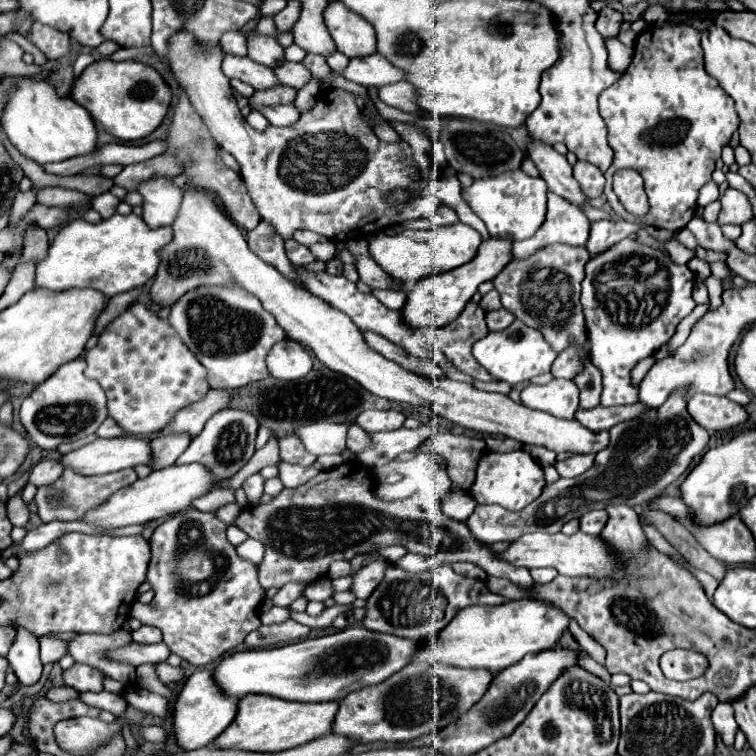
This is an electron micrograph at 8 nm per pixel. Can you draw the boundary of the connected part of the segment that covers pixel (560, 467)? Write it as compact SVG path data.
M576 455L576 457L568 457L558 461L554 467L560 473L560 477L578 477L584 471L588 471L594 463L592 455Z

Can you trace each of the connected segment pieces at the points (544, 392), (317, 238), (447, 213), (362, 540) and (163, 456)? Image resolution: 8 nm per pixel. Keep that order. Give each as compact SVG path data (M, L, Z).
M552 379L546 385L528 385L520 391L520 403L562 419L572 419L578 409L578 387L568 379Z
M296 231L294 233L294 239L306 247L310 247L312 243L320 243L320 241L330 241L330 239L324 239L322 235L316 235L316 233L310 233L310 231Z
M440 205L440 209L430 217L430 223L436 227L436 225L440 225L440 227L446 227L446 225L452 225L452 223L458 223L460 219L458 219L458 215L456 215L456 211L454 209L450 209L448 205Z
M352 461L352 463L342 463L340 467L332 471L322 471L316 475L312 481L308 481L302 487L296 489L282 489L278 497L274 497L266 505L250 505L246 507L238 519L236 527L246 531L250 537L258 539L264 543L264 559L258 565L258 579L264 589L270 587L284 587L290 581L316 581L318 577L324 577L328 573L328 567L332 561L344 559L352 561L356 555L372 553L374 549L382 549L388 545L402 545L410 553L420 553L420 555L436 555L436 553L446 553L446 563L456 563L456 561L470 561L484 569L492 577L506 577L522 587L530 587L532 579L526 567L512 567L510 563L500 563L496 559L496 551L490 547L480 547L476 539L472 539L472 533L468 531L468 525L464 521L450 519L442 513L438 507L438 515L430 515L424 505L420 495L412 495L406 499L398 501L384 501L374 493L374 475L370 469L364 465Z
M168 435L150 441L152 443L152 463L150 469L158 471L168 465L174 465L174 461L186 451L190 443L190 435Z

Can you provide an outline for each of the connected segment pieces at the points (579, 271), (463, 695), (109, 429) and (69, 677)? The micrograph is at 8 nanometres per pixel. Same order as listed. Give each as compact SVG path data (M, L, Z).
M548 245L526 259L510 261L498 277L494 289L500 293L502 307L532 329L538 329L550 347L560 353L570 345L586 347L586 327L580 305L580 283L584 279L584 265L590 261L586 247Z
M408 665L402 671L388 677L384 683L376 687L364 687L364 691L354 691L340 701L340 709L334 719L334 733L356 739L358 743L372 743L372 741L386 741L386 743L402 743L412 741L422 735L430 735L432 731L440 731L460 719L466 711L472 709L474 703L488 691L494 675L490 671L464 671L462 667L444 667L432 665L426 669Z
M110 417L98 427L96 435L98 435L98 437L132 437L132 435L128 435L124 429L120 429L118 423L116 423L114 419L110 419Z
M76 663L76 667L64 671L64 683L74 687L80 693L102 691L102 681L104 681L104 673L98 673L96 669L88 667L88 665Z

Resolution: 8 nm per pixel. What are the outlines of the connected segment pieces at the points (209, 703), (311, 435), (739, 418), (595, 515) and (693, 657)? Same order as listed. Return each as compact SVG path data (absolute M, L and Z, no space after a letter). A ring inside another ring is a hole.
M198 669L192 677L186 679L182 693L174 705L174 735L182 749L200 749L210 745L236 717L240 699L228 699L228 695L220 693L212 673L206 669Z
M308 423L294 433L308 453L320 457L342 453L346 449L346 429L348 425L344 423Z
M706 393L692 395L692 399L688 399L688 413L700 427L704 427L710 433L732 429L748 419L748 413L742 405L726 397Z
M588 511L588 515L580 517L580 531L588 535L600 535L606 521L608 521L608 515L604 511Z
M672 649L672 651L668 651L668 653L662 655L660 667L664 667L664 673L668 677L694 679L694 677L700 677L706 671L708 661L704 659L704 655L700 655L696 651Z

